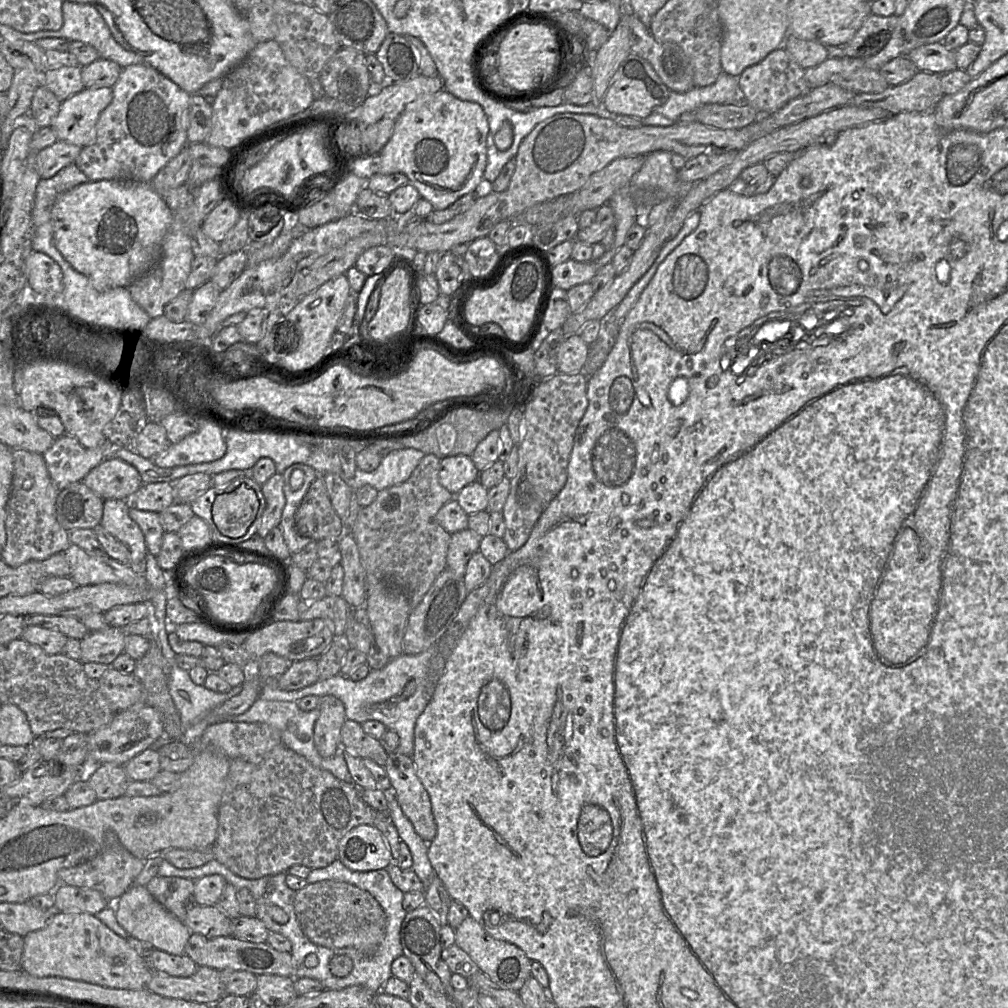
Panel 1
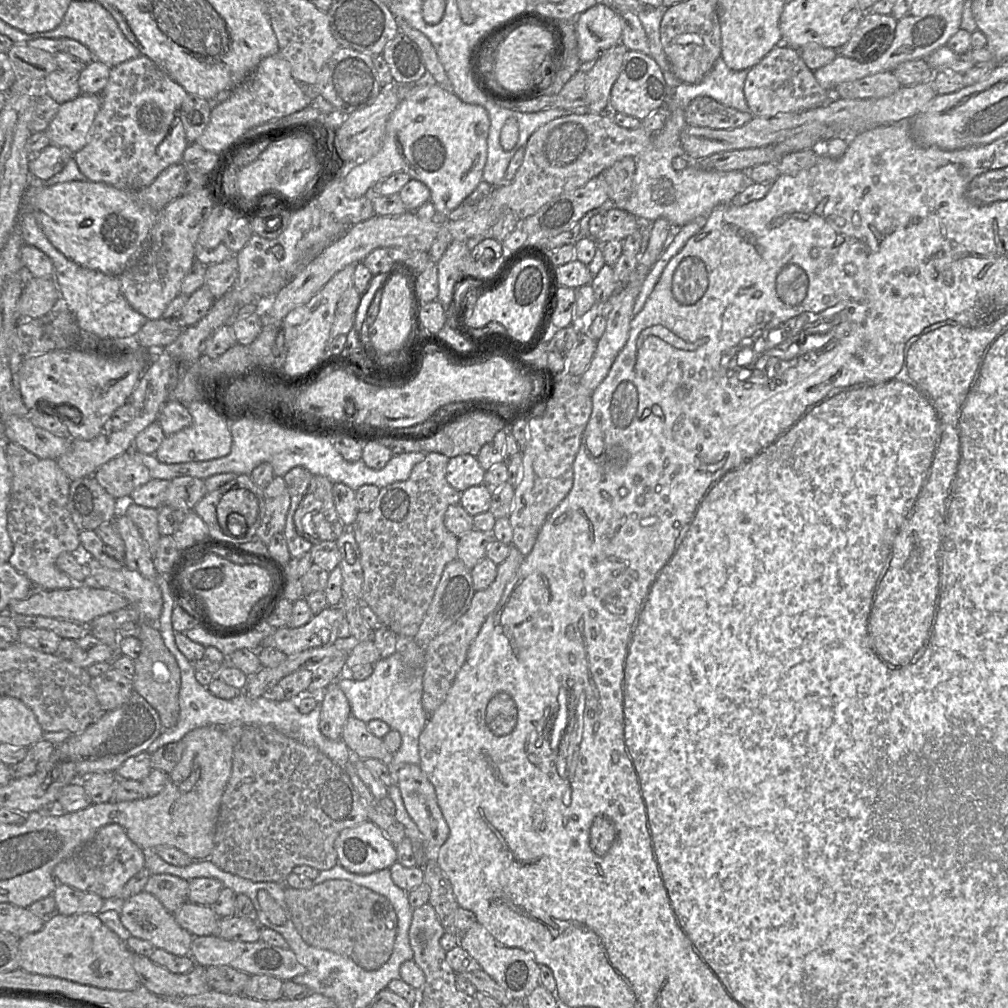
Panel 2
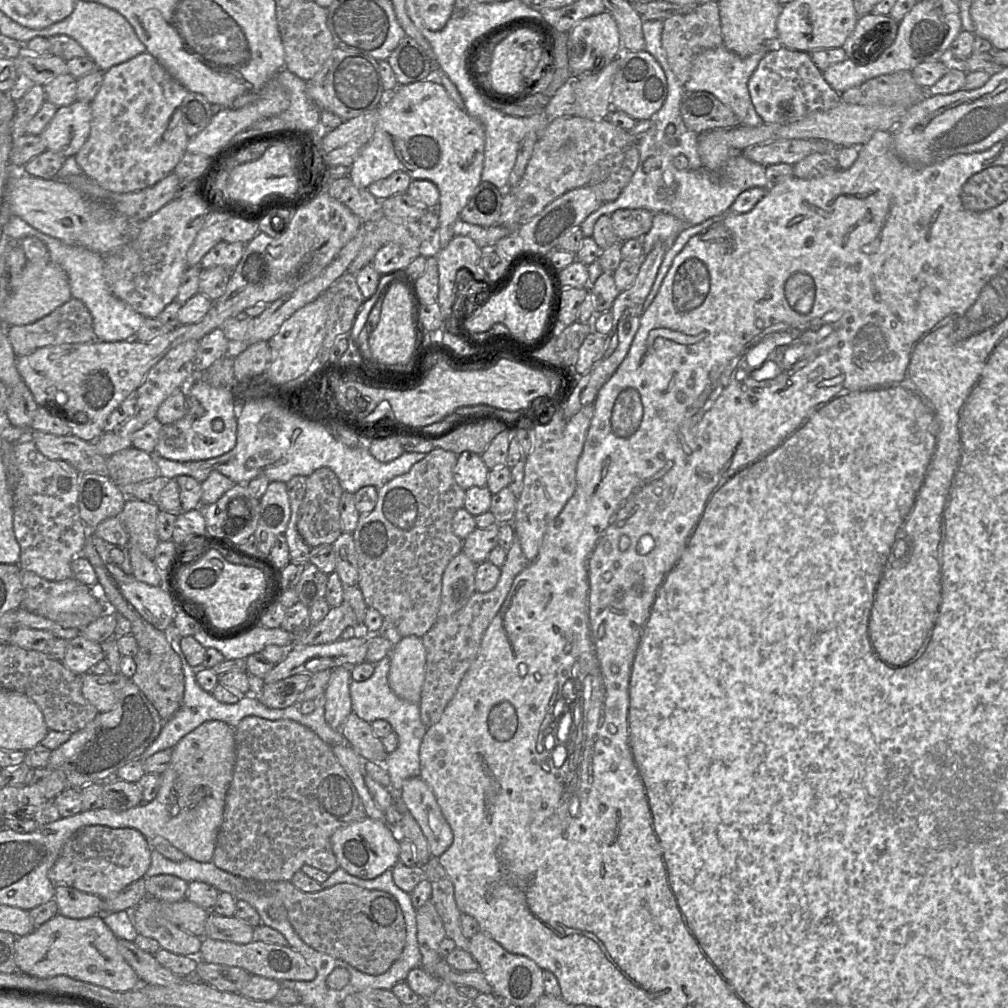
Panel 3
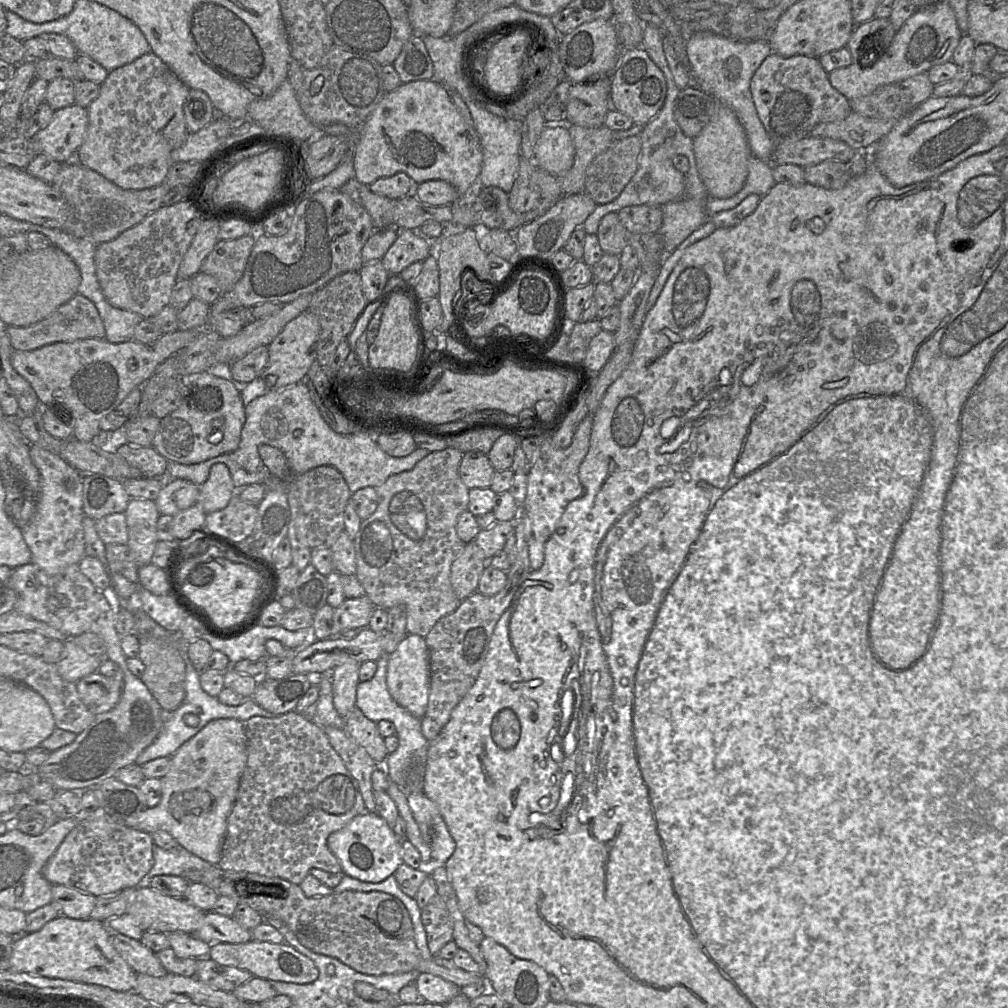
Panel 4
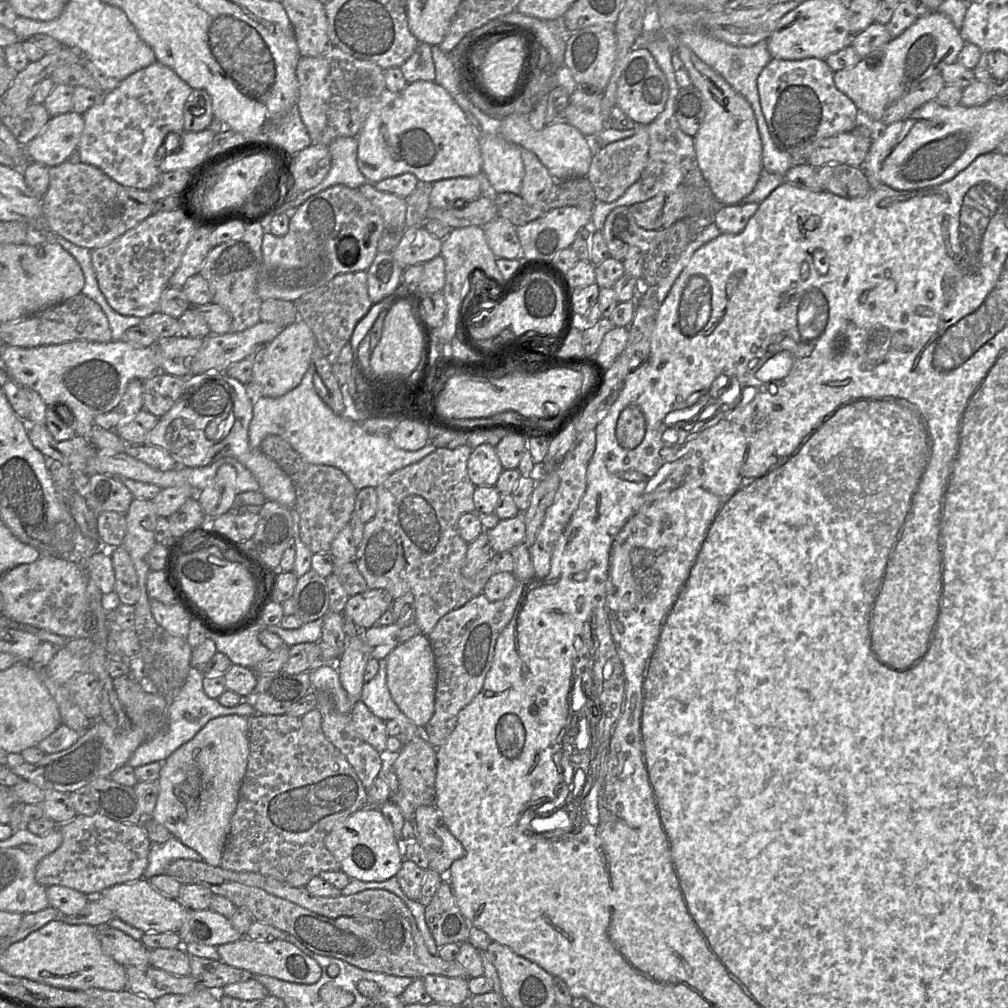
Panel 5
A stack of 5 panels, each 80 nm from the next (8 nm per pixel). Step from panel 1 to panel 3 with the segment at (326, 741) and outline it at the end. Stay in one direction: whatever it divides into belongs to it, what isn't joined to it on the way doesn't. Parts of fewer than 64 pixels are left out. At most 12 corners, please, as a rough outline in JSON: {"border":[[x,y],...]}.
{"border":[[351,667],[332,670],[324,691],[324,717],[341,729],[352,712]]}

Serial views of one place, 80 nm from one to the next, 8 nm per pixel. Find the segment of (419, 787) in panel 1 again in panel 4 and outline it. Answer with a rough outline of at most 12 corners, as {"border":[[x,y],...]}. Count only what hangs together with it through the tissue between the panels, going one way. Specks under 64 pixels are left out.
{"border":[[424,792],[407,802],[433,865],[445,865],[455,841]]}

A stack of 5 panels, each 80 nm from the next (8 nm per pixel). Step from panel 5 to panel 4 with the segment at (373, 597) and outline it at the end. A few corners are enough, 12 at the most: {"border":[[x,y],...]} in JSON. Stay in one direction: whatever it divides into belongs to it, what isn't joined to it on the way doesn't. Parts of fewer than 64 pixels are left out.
{"border":[[367,595],[334,609],[330,637],[368,627],[375,608]]}

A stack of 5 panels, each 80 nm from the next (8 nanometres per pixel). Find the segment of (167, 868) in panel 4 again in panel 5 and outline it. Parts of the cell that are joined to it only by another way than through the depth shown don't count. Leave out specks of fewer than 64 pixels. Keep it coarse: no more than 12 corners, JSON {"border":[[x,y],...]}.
{"border":[[171,836],[152,843],[143,878],[166,873],[177,859],[202,860]]}

